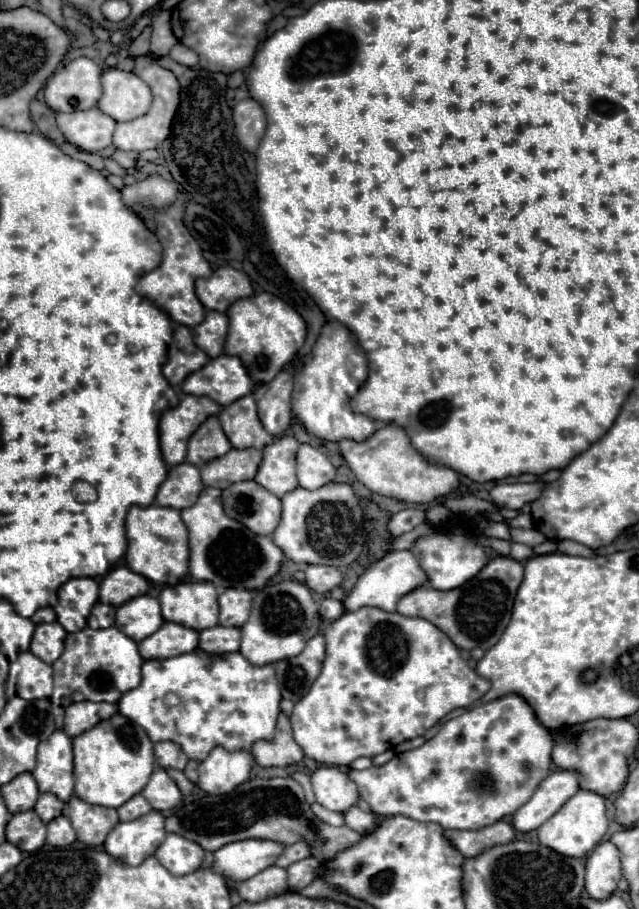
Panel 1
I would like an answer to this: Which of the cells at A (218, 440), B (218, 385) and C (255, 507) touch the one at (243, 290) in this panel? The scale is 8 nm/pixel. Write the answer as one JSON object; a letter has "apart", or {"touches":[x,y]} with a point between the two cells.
{"A":"apart","B":"apart","C":"apart"}

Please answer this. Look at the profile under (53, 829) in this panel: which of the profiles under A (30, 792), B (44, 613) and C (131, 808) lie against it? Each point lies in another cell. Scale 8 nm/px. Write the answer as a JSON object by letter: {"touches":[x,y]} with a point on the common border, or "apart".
{"A":"apart","B":"apart","C":"apart"}

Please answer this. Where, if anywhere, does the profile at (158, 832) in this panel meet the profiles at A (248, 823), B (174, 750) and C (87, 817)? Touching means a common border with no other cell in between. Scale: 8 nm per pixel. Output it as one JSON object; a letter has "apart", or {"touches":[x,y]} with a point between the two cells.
{"A":{"touches":[164,824]},"B":"apart","C":{"touches":[108,833]}}

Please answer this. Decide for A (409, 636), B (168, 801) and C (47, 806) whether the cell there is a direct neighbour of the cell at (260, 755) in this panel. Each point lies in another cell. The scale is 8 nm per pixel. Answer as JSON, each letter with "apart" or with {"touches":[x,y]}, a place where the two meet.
{"A":{"touches":[294,738]},"B":"apart","C":"apart"}

